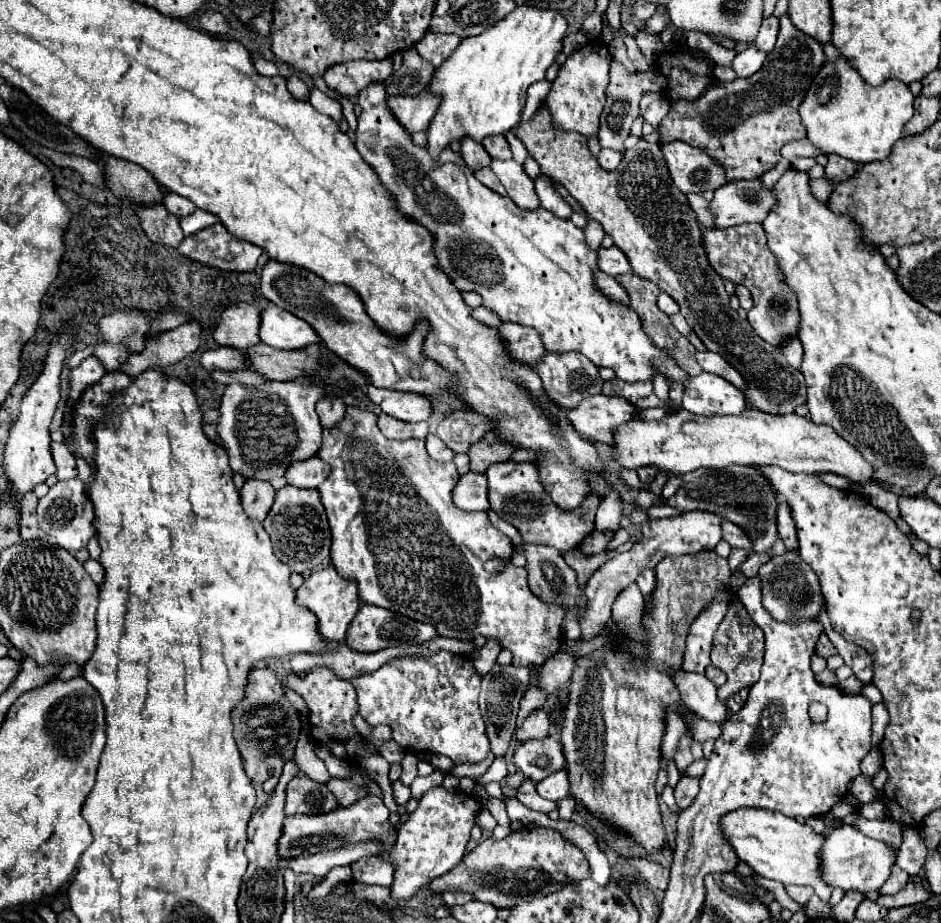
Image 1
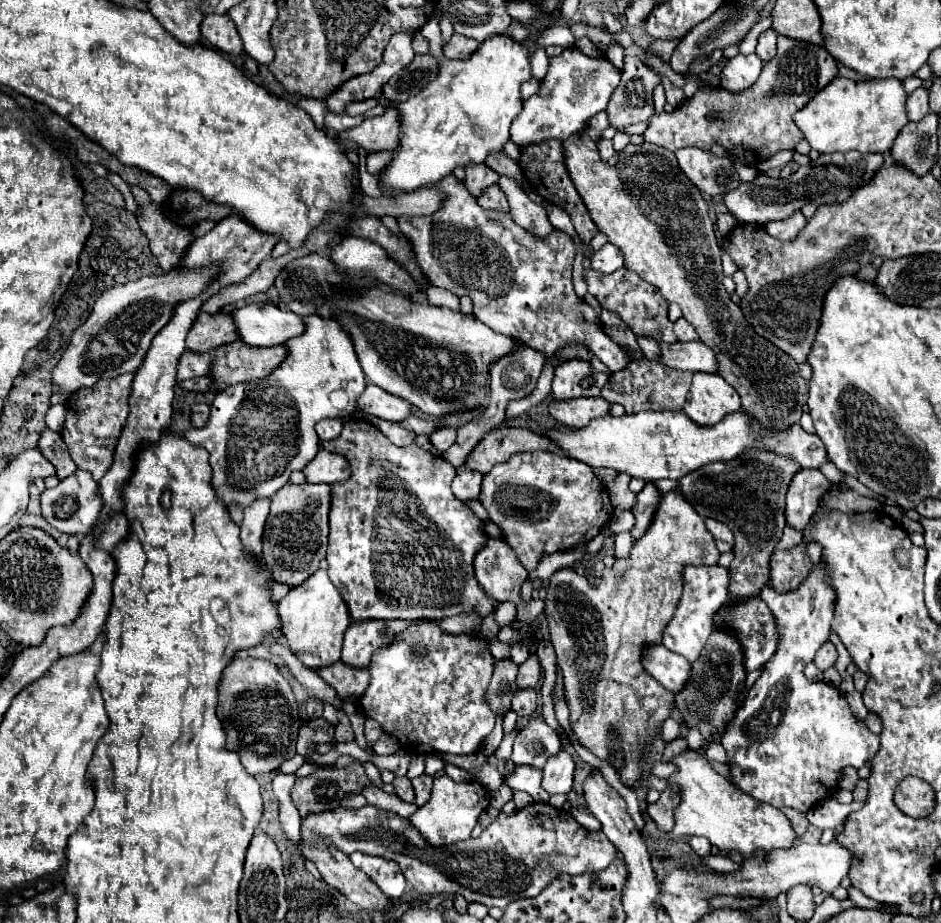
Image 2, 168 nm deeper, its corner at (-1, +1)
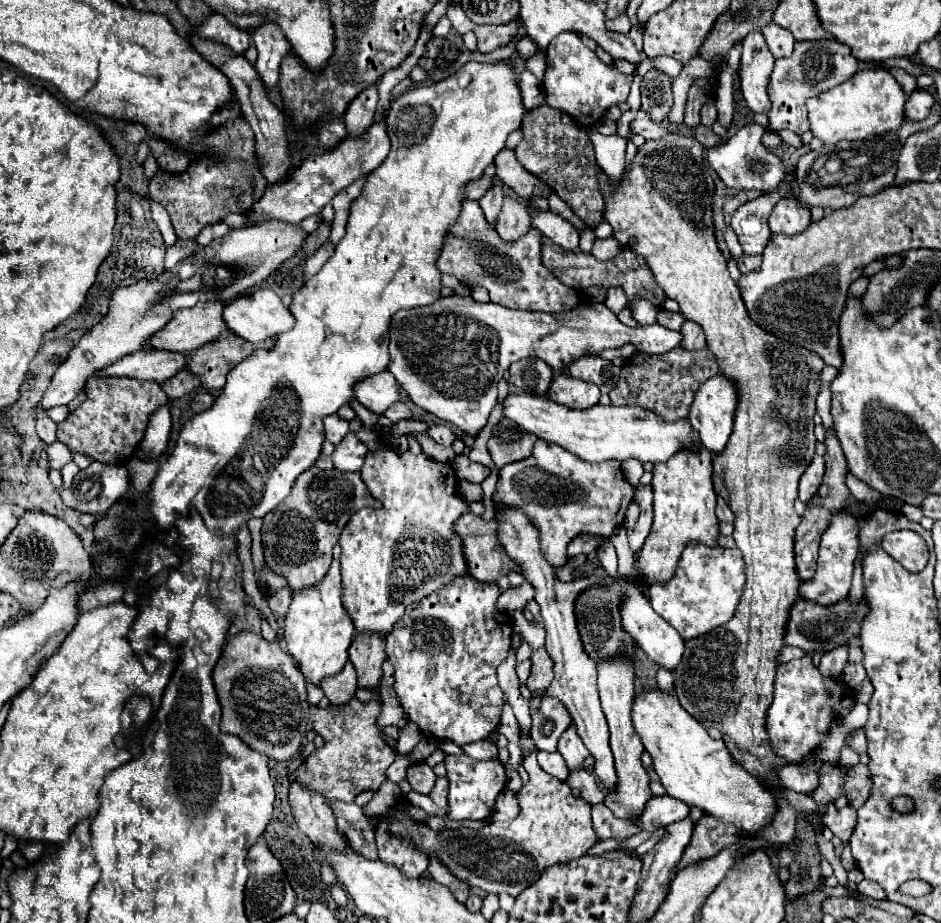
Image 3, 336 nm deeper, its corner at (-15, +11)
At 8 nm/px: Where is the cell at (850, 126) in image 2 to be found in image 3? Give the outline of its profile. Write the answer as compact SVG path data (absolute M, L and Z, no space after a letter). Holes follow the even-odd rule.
M860 70L850 80L822 92L806 102L810 132L826 144L840 140L864 140L888 130L896 130L904 122L906 94L894 76L886 70Z

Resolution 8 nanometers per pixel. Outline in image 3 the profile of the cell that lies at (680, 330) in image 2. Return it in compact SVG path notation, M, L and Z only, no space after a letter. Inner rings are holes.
M686 320L680 328L680 334L682 334L682 348L694 352L694 350L702 350L706 348L706 342L704 342L704 332L702 328L692 322L692 320Z

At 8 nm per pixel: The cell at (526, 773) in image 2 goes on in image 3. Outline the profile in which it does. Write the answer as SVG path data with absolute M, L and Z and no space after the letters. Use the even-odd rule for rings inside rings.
M538 752L538 764L544 772L552 774L558 780L566 780L570 770L564 766L564 758L560 758L560 752Z

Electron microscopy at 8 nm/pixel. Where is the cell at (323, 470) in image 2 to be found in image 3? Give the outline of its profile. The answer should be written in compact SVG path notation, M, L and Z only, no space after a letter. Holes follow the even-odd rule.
M348 432L342 438L342 442L336 446L336 450L332 454L332 460L334 460L334 466L338 470L358 472L364 464L366 454L368 454L368 448L358 440L358 436L354 432Z

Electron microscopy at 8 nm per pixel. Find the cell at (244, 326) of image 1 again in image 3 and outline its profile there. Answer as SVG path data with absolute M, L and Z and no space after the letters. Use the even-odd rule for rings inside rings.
M204 300L192 308L176 310L164 330L148 338L148 346L156 350L184 354L188 350L204 346L206 342L216 340L218 334L226 330L222 308L224 304L220 300Z

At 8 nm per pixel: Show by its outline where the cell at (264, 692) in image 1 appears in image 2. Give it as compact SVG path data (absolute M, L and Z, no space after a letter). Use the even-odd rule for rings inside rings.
M236 656L222 674L216 712L228 734L226 748L238 752L248 774L268 774L296 754L296 736L302 726L298 704L290 684L270 660Z

